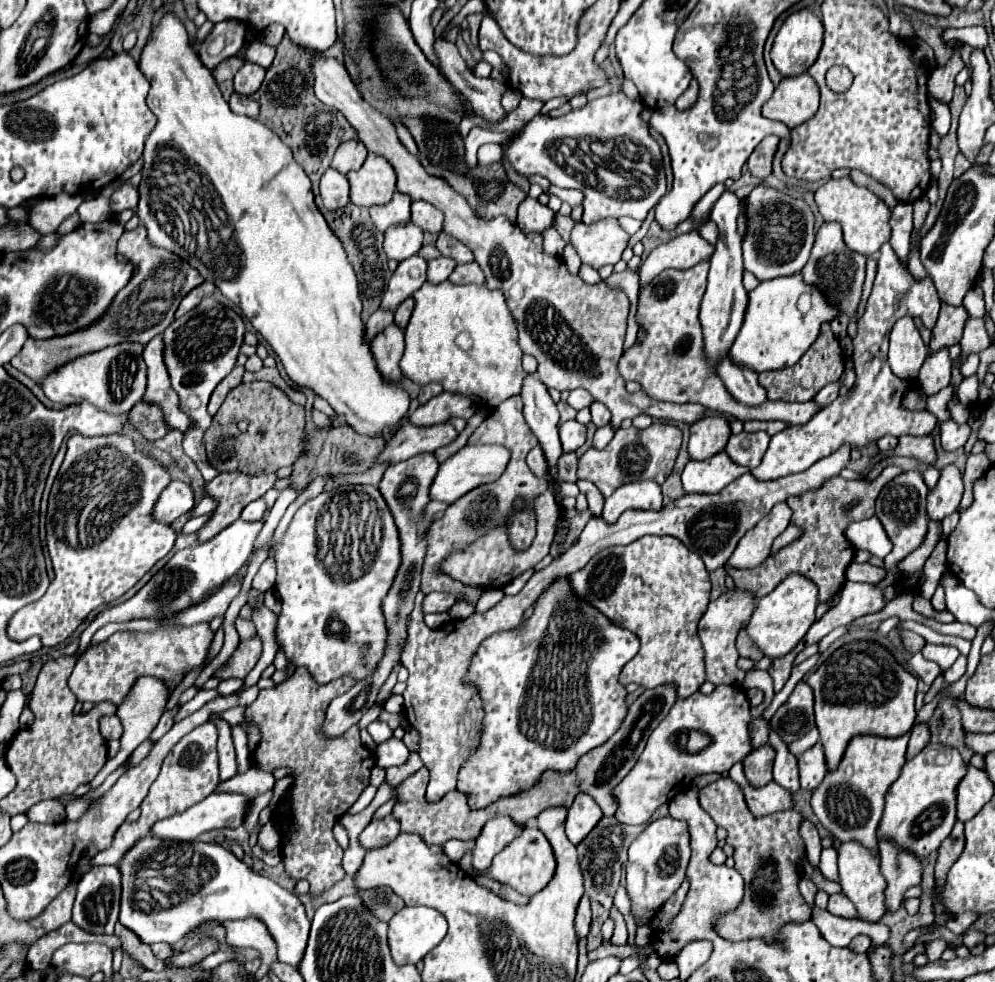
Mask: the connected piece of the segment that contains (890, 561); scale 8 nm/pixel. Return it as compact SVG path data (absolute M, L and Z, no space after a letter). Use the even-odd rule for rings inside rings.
M902 472L892 482L888 482L880 496L876 498L876 518L882 522L888 538L894 542L892 552L884 558L884 570L892 570L904 560L910 552L922 546L928 532L928 514L926 514L926 494L928 488L922 480L920 472Z

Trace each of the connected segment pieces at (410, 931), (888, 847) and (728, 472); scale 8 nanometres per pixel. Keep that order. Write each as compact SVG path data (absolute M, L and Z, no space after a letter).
M404 906L388 922L388 946L390 946L390 952L392 952L392 960L398 966L416 964L432 948L436 948L442 942L444 936L446 936L446 920L444 920L444 916L438 910L432 910L428 906L414 906L414 908Z
M880 842L880 856L882 874L886 878L886 914L892 914L902 906L902 898L908 886L920 884L922 864L916 856L890 842Z
M720 452L708 460L690 460L682 472L682 484L688 494L690 492L714 494L746 472L748 468L738 466L728 458L726 452Z

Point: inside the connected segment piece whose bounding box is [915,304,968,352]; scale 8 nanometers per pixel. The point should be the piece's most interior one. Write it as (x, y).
(950, 325)

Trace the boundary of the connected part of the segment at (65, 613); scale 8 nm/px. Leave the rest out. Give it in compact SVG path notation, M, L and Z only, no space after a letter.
M70 436L46 514L46 542L56 576L44 598L20 608L12 616L8 636L12 640L40 636L44 646L56 646L92 610L120 598L164 558L174 546L176 532L166 524L154 522L150 514L168 482L168 470L138 452L128 436Z

